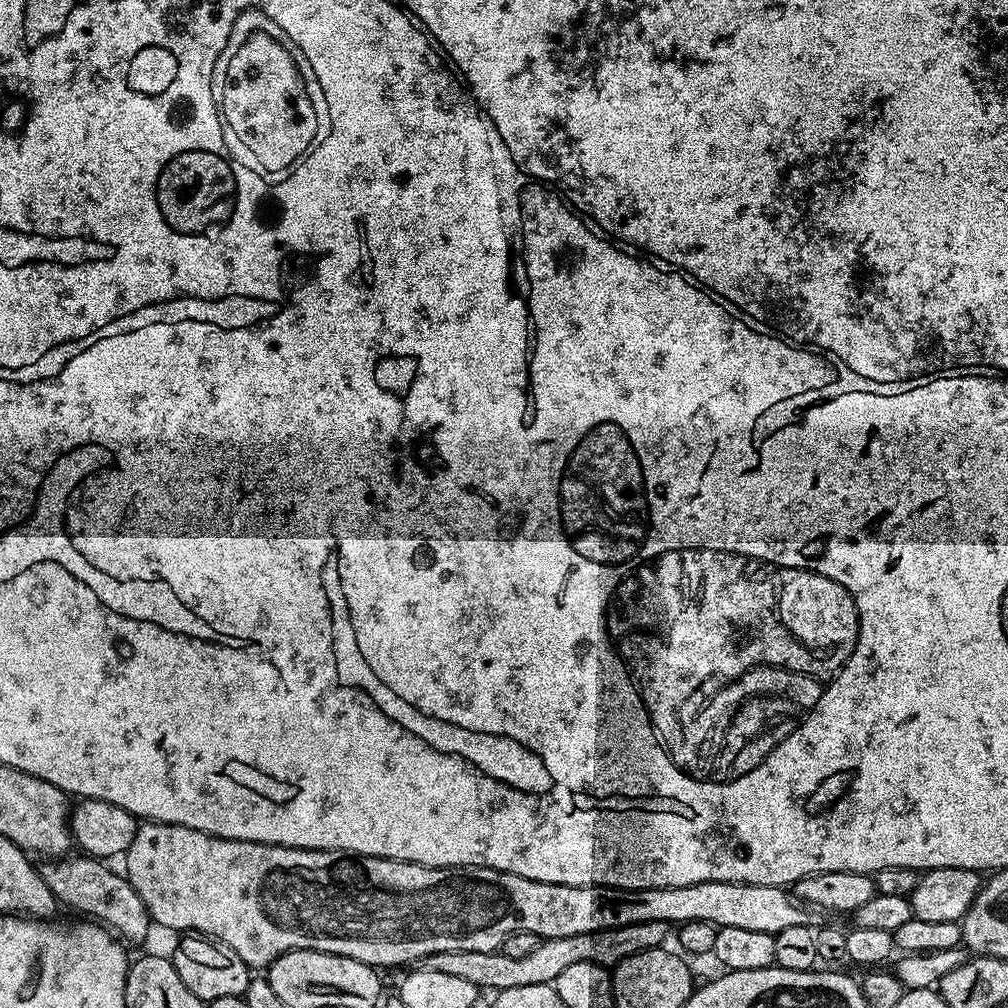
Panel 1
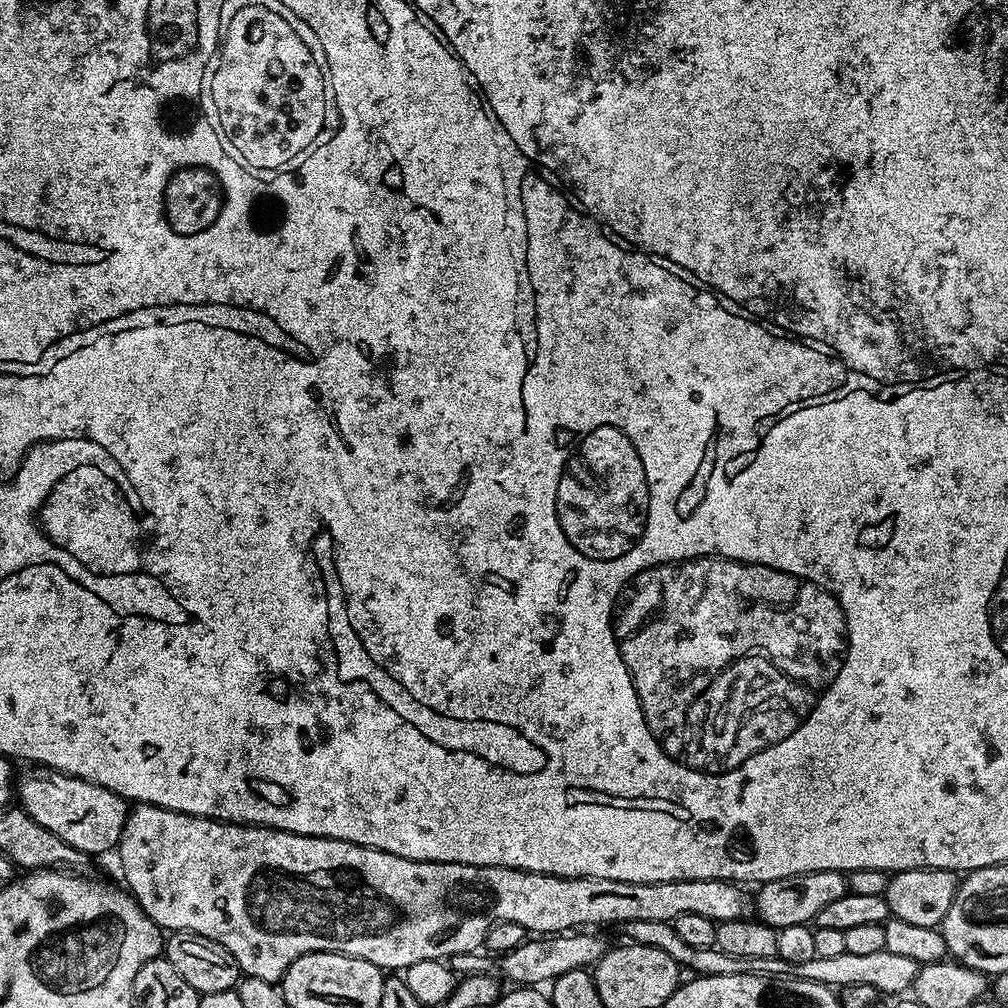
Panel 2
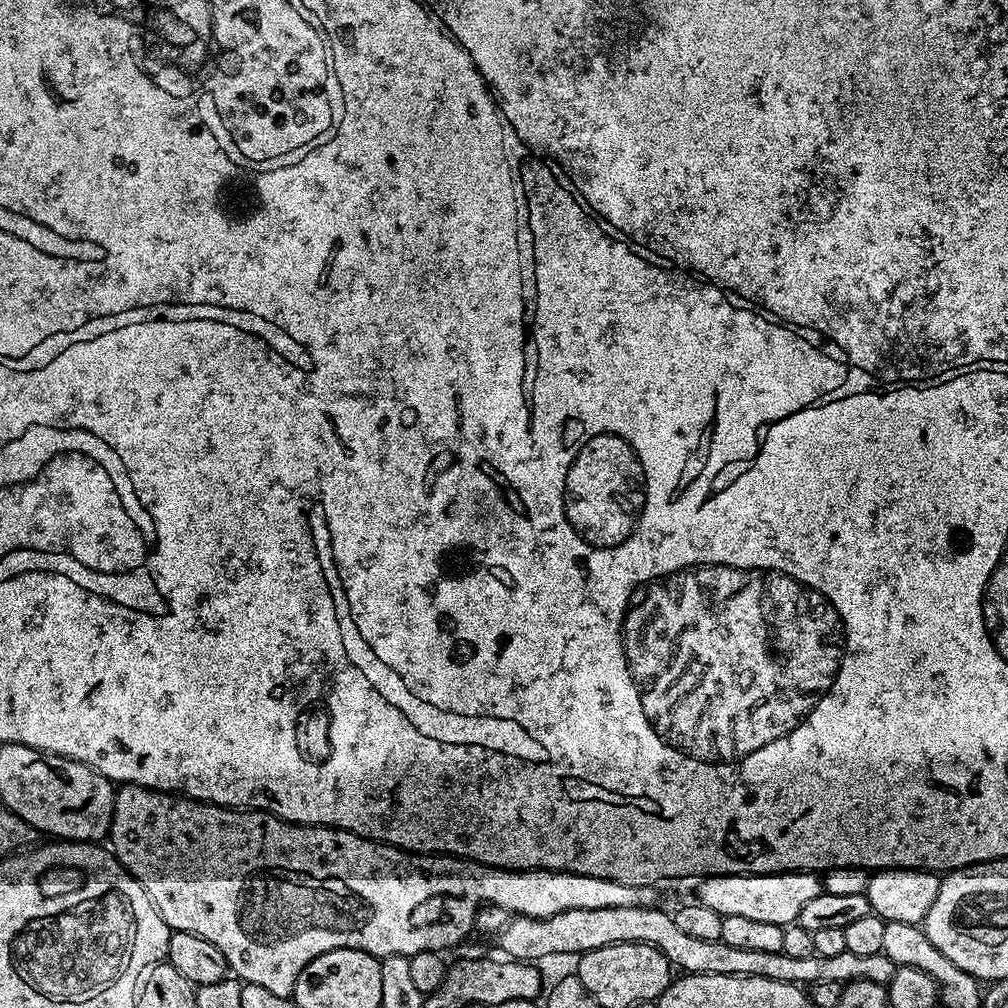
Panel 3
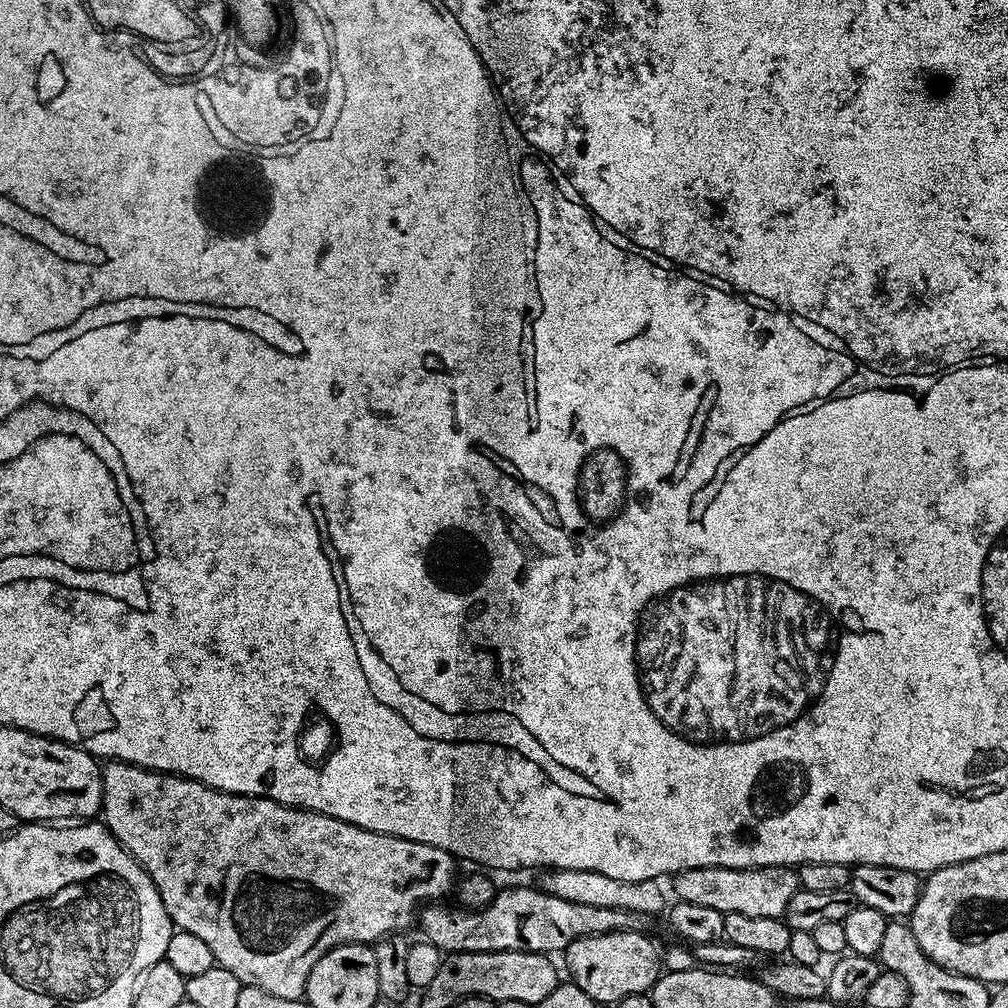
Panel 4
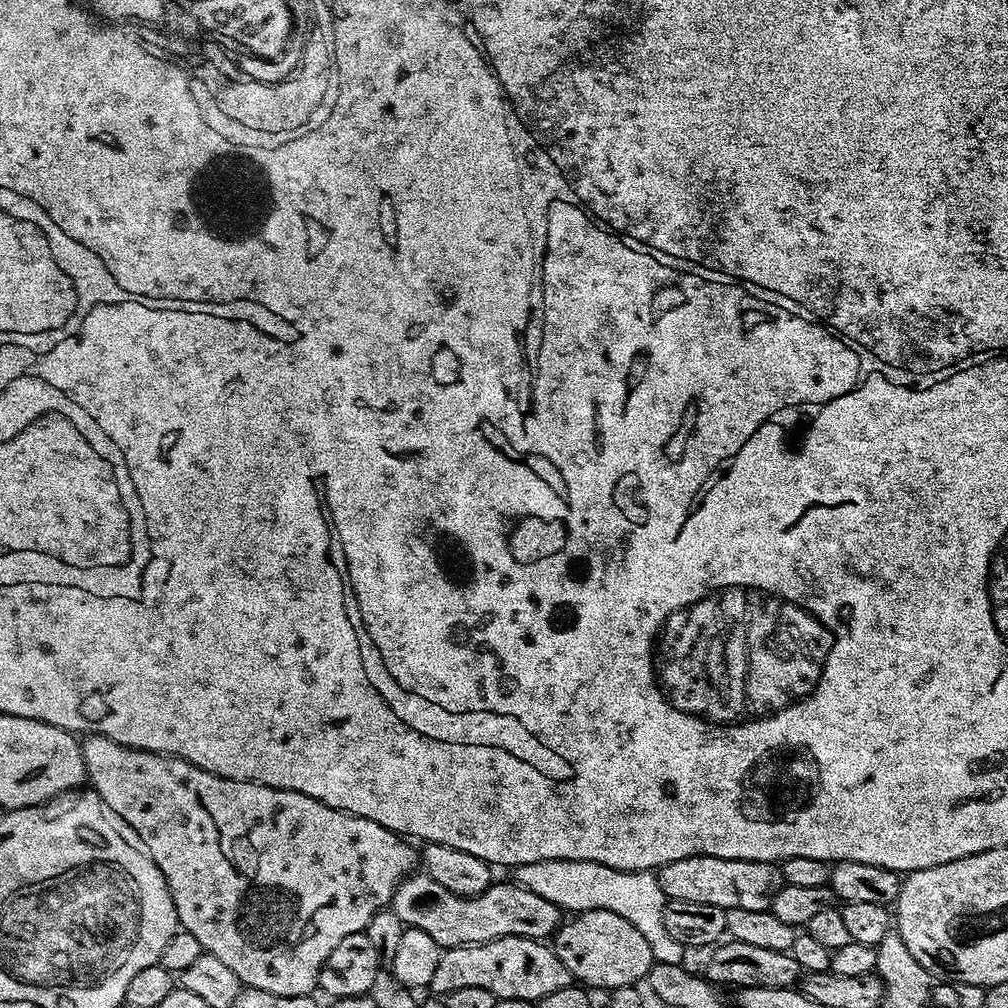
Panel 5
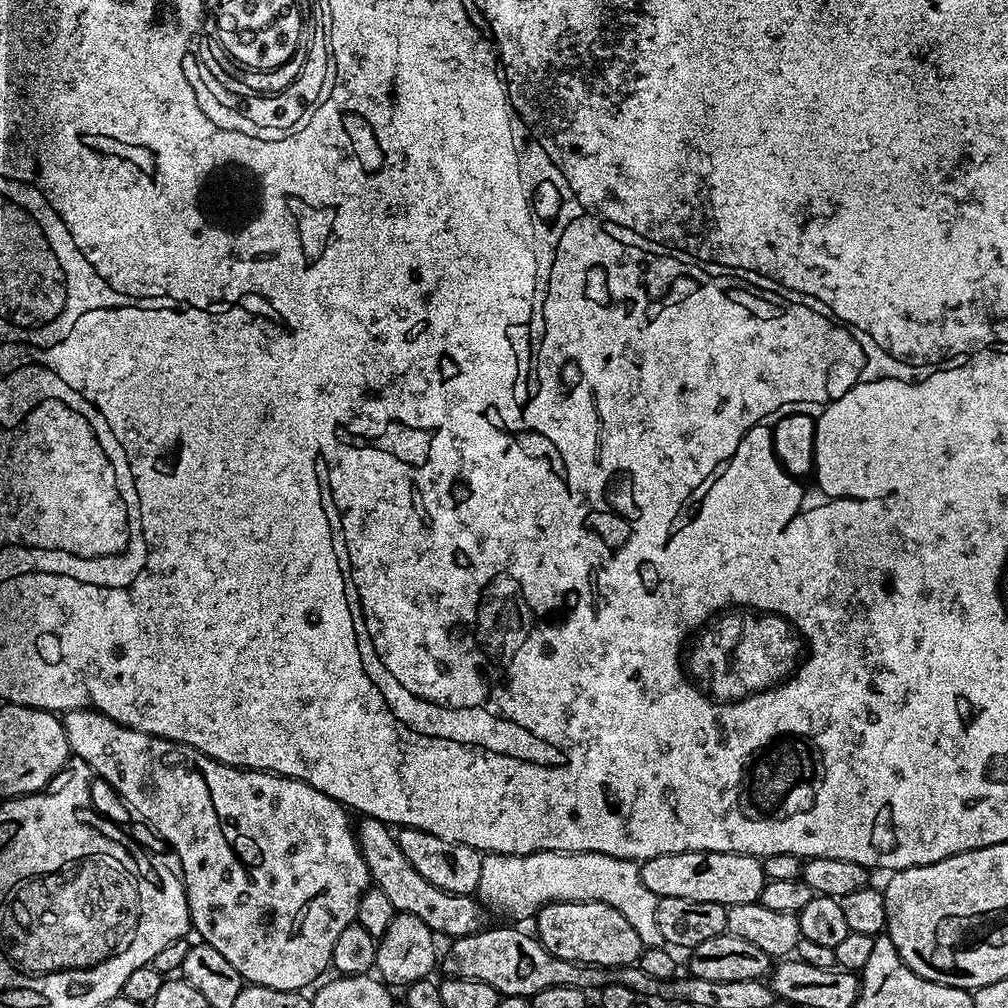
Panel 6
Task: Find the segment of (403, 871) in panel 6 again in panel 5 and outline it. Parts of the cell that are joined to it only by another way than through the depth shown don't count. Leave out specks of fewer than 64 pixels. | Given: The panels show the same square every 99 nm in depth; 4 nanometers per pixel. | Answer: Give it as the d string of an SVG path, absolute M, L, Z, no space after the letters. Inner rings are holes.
M427 874L405 878L392 896L390 910L398 914L405 928L417 928L430 934L441 949L481 944L507 936L547 941L556 935L556 929L562 923L562 913L554 902L546 902L540 894L534 894L515 882L494 882L482 894L459 896L446 890L446 886L438 886L438 882Z

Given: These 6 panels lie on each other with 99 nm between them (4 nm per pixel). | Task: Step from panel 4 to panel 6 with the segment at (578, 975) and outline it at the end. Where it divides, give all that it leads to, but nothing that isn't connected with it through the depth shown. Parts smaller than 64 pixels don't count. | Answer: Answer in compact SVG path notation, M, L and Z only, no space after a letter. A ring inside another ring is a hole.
M558 902L557 904L547 904L535 913L536 929L534 935L539 940L540 945L550 954L562 958L566 962L575 964L592 964L595 968L624 968L628 964L636 964L640 959L641 952L645 946L638 938L638 930L622 918L614 906L606 906L602 902Z

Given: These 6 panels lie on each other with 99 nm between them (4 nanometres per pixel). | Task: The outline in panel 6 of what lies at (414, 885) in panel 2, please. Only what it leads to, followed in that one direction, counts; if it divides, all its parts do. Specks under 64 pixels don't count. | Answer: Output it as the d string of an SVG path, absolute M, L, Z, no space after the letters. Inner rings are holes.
M73 708L71 712L63 713L62 719L69 753L75 759L86 762L86 766L90 766L90 770L94 770L94 774L103 783L109 784L117 797L123 800L125 808L135 815L137 812L145 820L143 823L149 829L152 827L176 851L176 856L180 859L178 868L182 873L184 889L188 895L188 919L194 932L200 935L197 937L203 943L214 946L218 954L223 954L248 984L270 986L270 990L287 992L304 992L308 987L311 989L325 975L323 972L329 971L334 942L338 942L346 926L354 923L362 894L370 887L368 867L364 855L360 852L360 841L356 839L353 821L348 821L349 809L334 798L322 794L322 790L314 790L314 786L301 780L289 776L274 776L271 772L254 772L229 764L220 764L214 758L202 754L202 750L194 746L127 728L106 718L106 714L97 712L95 708Z

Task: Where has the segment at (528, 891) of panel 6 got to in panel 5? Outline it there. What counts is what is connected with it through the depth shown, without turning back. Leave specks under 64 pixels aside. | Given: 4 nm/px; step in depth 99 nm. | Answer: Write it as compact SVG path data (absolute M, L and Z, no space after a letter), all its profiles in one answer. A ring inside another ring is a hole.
M543 860L533 864L519 865L515 872L515 883L520 884L526 890L532 890L534 894L540 894L542 898L546 898L546 902L554 902L554 906L558 906L561 913L575 914L590 910L610 910L610 914L618 914L618 918L626 918L630 926L638 926L642 938L646 938L646 943L650 946L650 954L655 963L679 965L685 963L686 950L682 942L677 942L666 930L664 921L666 897L662 894L662 886L658 886L655 871L614 870L614 866L602 866L598 862L582 862L581 860Z

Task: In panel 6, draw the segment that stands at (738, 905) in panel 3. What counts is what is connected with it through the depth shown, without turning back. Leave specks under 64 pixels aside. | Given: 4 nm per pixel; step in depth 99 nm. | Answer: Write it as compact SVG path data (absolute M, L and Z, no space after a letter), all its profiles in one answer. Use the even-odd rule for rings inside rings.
M679 852L662 854L640 864L643 884L657 898L690 898L725 906L757 903L766 883L761 857L741 852Z

